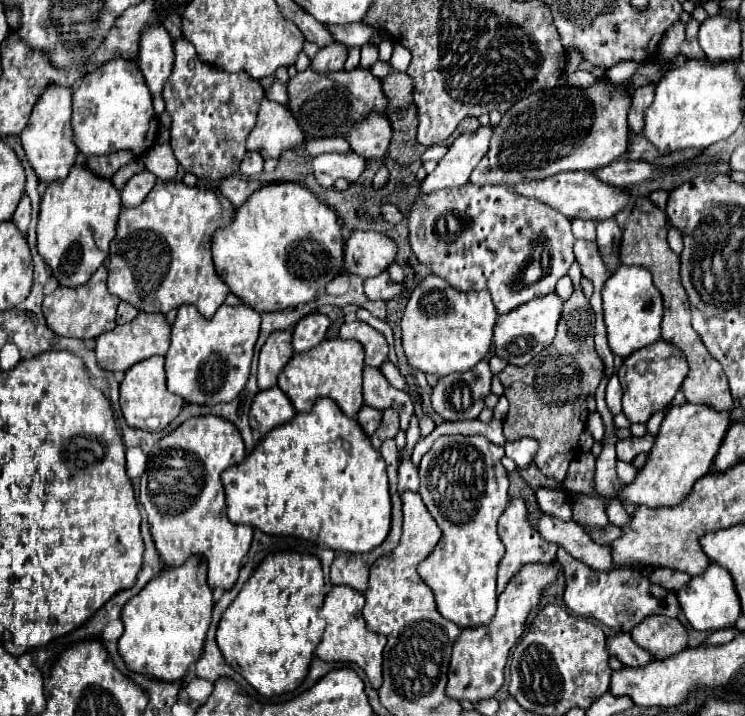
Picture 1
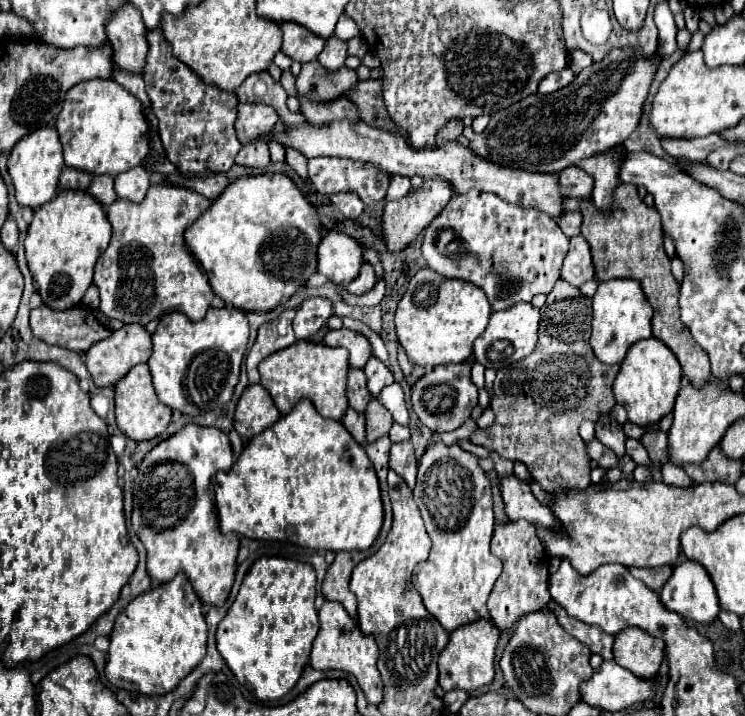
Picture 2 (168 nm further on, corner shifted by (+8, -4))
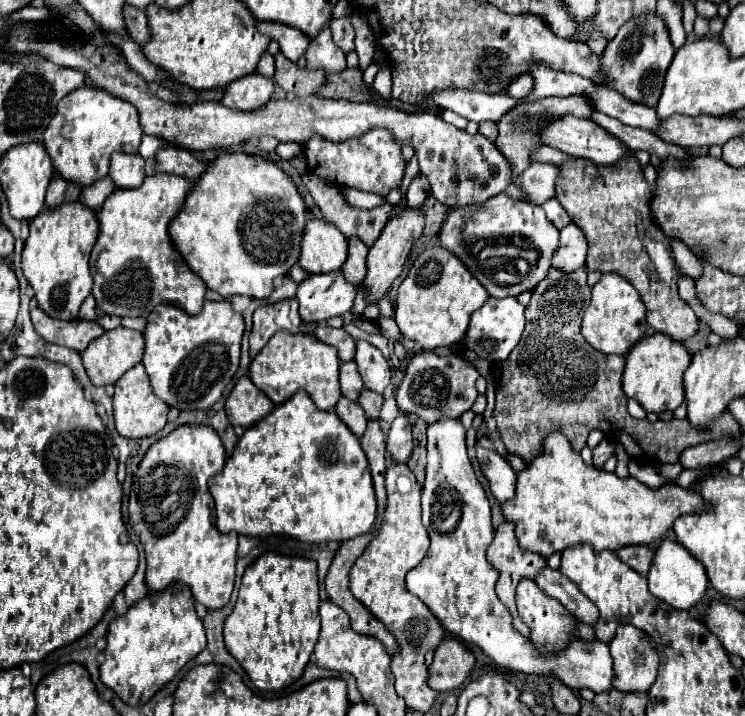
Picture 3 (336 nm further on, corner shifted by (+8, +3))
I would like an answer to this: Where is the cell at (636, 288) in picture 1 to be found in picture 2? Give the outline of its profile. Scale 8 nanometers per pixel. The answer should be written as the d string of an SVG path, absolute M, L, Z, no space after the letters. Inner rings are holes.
M609 279L601 281L597 293L593 295L593 323L591 323L591 347L599 361L613 365L621 363L627 355L627 349L651 337L651 305L647 303L639 281L633 279Z

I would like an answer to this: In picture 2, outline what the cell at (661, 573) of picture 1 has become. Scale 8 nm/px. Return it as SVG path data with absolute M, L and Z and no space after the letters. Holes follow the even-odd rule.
M629 567L631 575L635 575L639 581L643 581L651 591L659 591L659 587L663 587L663 583L669 579L671 575L671 567L653 567L653 569L637 569L637 567Z

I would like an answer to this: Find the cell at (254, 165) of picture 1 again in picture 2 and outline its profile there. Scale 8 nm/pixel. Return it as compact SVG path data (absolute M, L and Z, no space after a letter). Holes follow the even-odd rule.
M251 141L237 153L237 163L253 169L265 169L269 165L269 147L265 141Z

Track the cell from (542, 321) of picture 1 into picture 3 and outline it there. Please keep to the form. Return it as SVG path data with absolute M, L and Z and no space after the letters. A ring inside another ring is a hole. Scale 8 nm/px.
M511 296L503 300L489 298L487 304L483 304L483 308L479 308L479 312L473 314L465 336L465 344L473 352L477 352L479 358L485 358L493 364L509 356L509 352L519 344L523 328L525 328L525 306L521 306L517 298L511 298Z

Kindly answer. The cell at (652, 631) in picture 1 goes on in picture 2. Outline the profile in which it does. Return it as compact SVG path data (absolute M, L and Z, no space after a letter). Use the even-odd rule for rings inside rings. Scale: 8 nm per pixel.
M627 627L615 635L613 659L635 677L653 679L663 661L663 641L637 627Z

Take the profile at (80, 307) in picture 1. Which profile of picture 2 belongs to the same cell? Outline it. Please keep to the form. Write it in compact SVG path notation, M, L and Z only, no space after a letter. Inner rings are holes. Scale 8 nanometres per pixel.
M41 305L31 311L31 331L37 339L75 353L85 353L93 343L111 335L107 327L95 321L91 309L83 305L67 311L51 311Z

